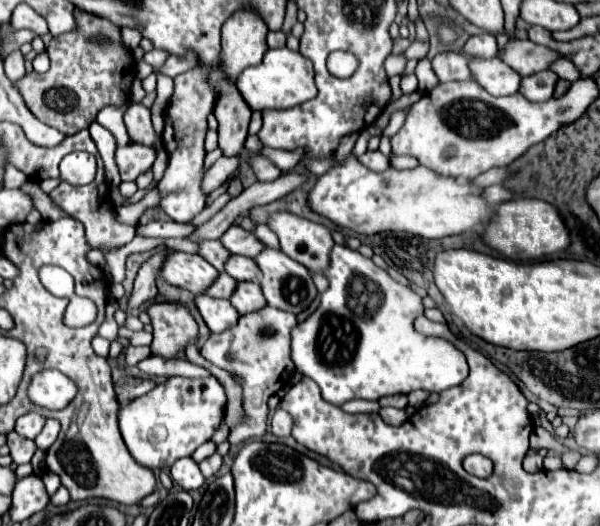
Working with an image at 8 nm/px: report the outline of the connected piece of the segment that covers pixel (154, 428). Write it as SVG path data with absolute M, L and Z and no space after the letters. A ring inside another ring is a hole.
M215 376L209 378L167 378L149 394L131 400L119 408L117 422L131 456L155 470L171 466L175 460L189 456L197 446L207 442L217 430L225 406L225 390Z

